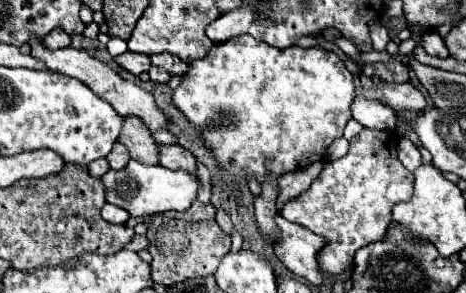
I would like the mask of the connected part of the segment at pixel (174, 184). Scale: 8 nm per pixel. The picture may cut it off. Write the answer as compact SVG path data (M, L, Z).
M129 161L129 165L121 171L107 171L103 177L105 189L107 189L107 203L117 205L131 213L131 217L145 217L153 213L165 213L165 211L187 211L191 207L191 201L197 197L199 189L199 177L191 175L187 171L171 171L161 165L151 167L137 161Z

